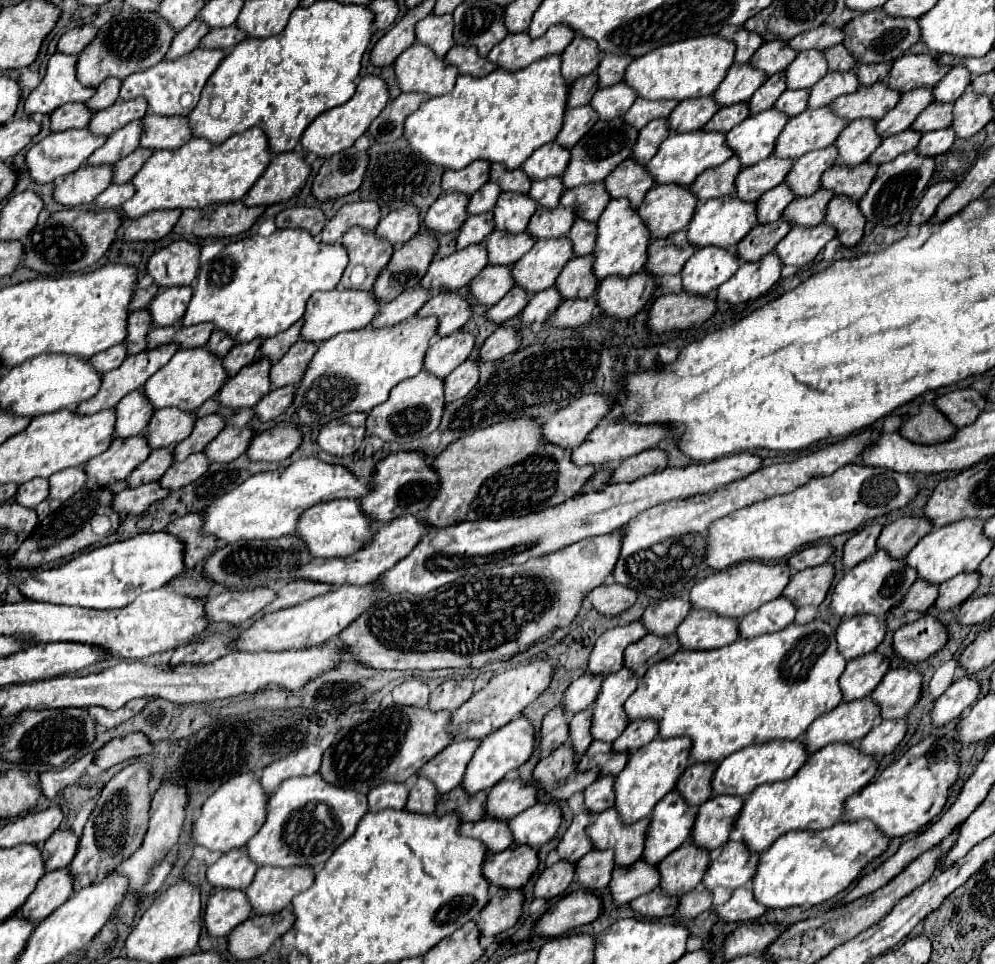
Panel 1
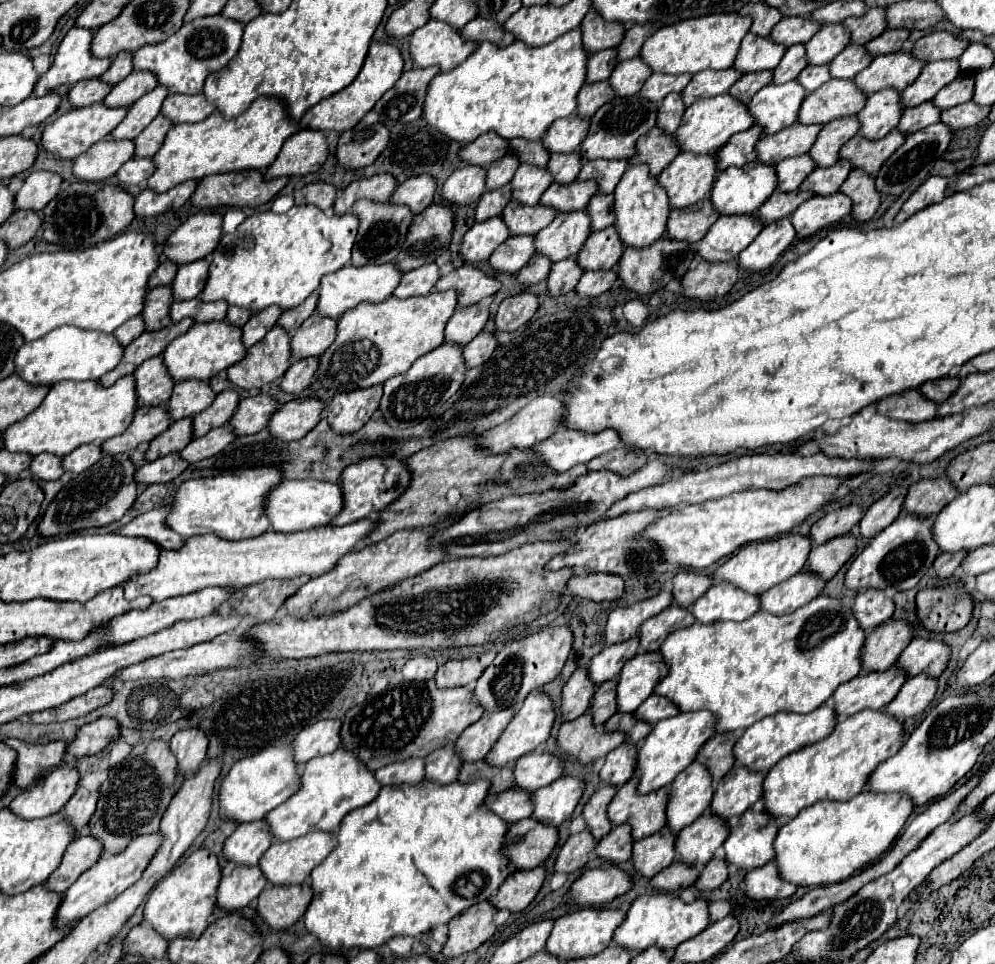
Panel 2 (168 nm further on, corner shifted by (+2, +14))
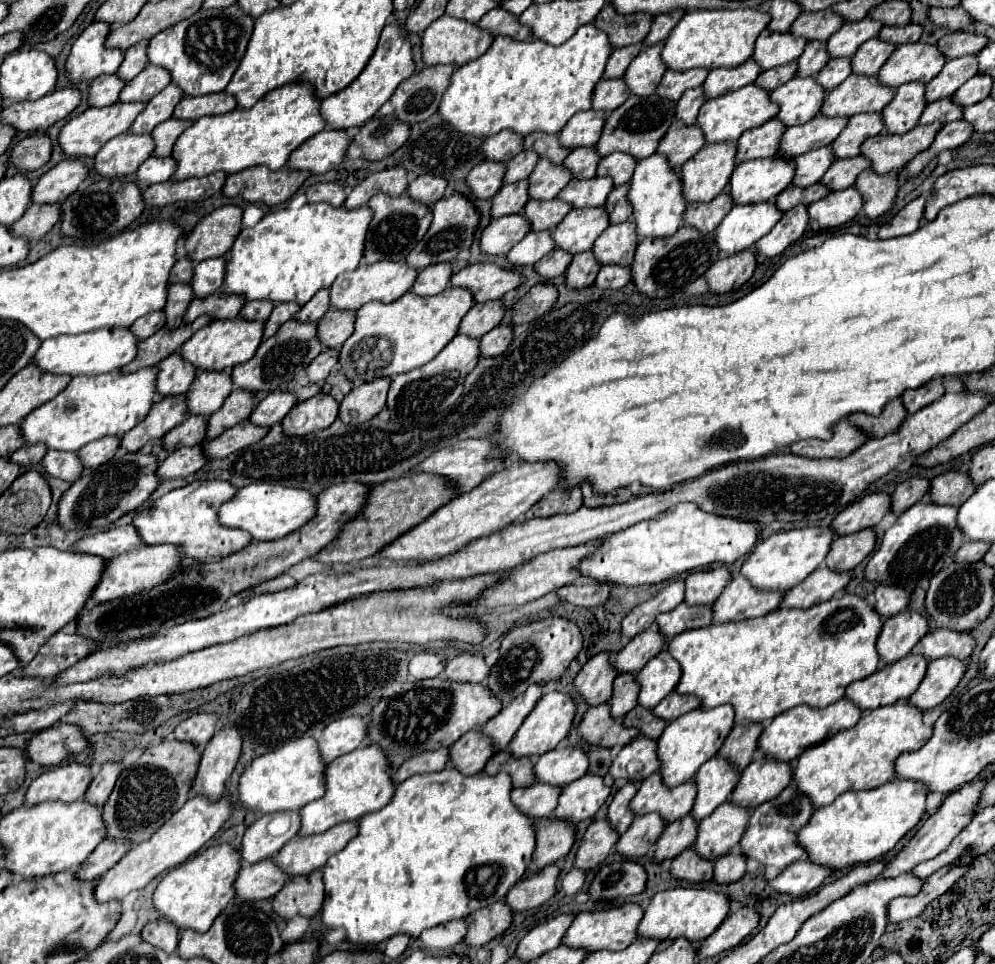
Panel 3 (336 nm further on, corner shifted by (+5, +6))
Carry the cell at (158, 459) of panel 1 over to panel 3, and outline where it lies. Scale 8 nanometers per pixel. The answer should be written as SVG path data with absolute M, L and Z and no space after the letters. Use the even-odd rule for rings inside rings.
M190 416L176 428L172 428L164 436L164 448L168 452L182 448L182 446L196 446L206 440L206 424L208 420L204 416Z

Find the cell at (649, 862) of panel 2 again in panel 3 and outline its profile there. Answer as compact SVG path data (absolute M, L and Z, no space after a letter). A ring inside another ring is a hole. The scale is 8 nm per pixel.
M688 812L684 818L678 818L676 822L666 826L666 832L656 842L656 860L672 860L682 850L694 846L698 832L698 822L694 820L692 812Z

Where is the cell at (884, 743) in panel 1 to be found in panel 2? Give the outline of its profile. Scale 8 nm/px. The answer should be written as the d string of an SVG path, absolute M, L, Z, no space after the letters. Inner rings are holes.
M925 674L913 676L901 686L899 694L885 708L885 712L897 720L913 718L915 714L921 714L929 706L929 702L935 696L935 690L937 690L937 680L931 680Z

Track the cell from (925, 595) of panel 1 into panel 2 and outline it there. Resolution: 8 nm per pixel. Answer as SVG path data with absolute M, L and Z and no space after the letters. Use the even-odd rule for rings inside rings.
M965 552L963 554L939 554L935 558L935 562L933 562L935 576L941 578L941 580L953 576L953 572L957 570L957 566L959 566L959 562L961 562L963 556L965 556Z

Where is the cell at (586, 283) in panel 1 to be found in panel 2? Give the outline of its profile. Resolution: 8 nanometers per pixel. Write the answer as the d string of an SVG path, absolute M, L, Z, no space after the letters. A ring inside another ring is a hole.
M605 228L599 232L593 232L583 248L577 254L577 264L581 266L583 272L587 270L597 270L605 272L617 266L619 258L623 254L623 246L619 246L619 238L615 238L615 230Z

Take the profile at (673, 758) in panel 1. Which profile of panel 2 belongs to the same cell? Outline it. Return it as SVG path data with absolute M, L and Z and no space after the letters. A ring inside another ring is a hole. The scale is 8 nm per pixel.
M707 710L699 714L677 714L673 718L657 722L637 750L637 764L635 764L637 790L641 794L649 794L663 786L669 786L673 778L693 762L697 750L713 734L715 732L711 730L711 714L707 714Z

